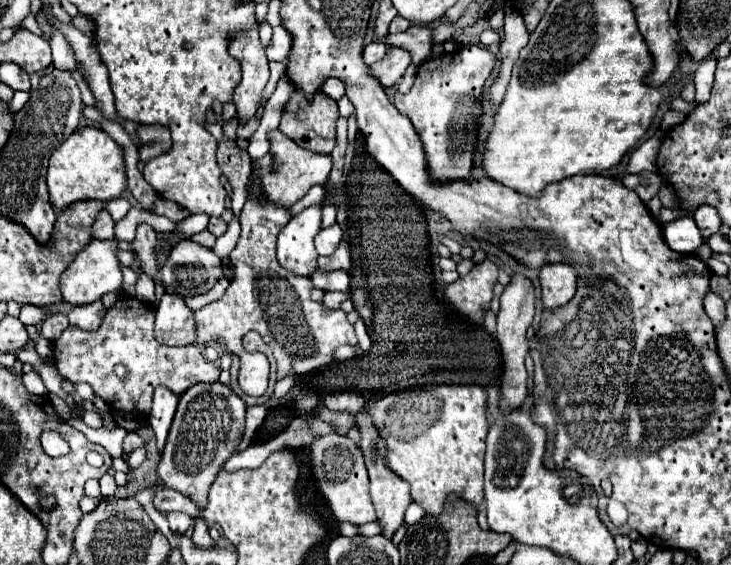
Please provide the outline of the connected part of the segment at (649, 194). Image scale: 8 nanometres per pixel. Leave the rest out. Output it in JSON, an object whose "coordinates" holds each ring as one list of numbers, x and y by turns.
{"coordinates":[[642,171,642,173,628,173,628,175,622,179,622,183,624,183,628,189,636,191,638,197,640,197,644,203,648,203,648,201,658,193,658,189,660,189,660,185,662,185,664,181,662,181,662,177,660,177,658,173]]}

